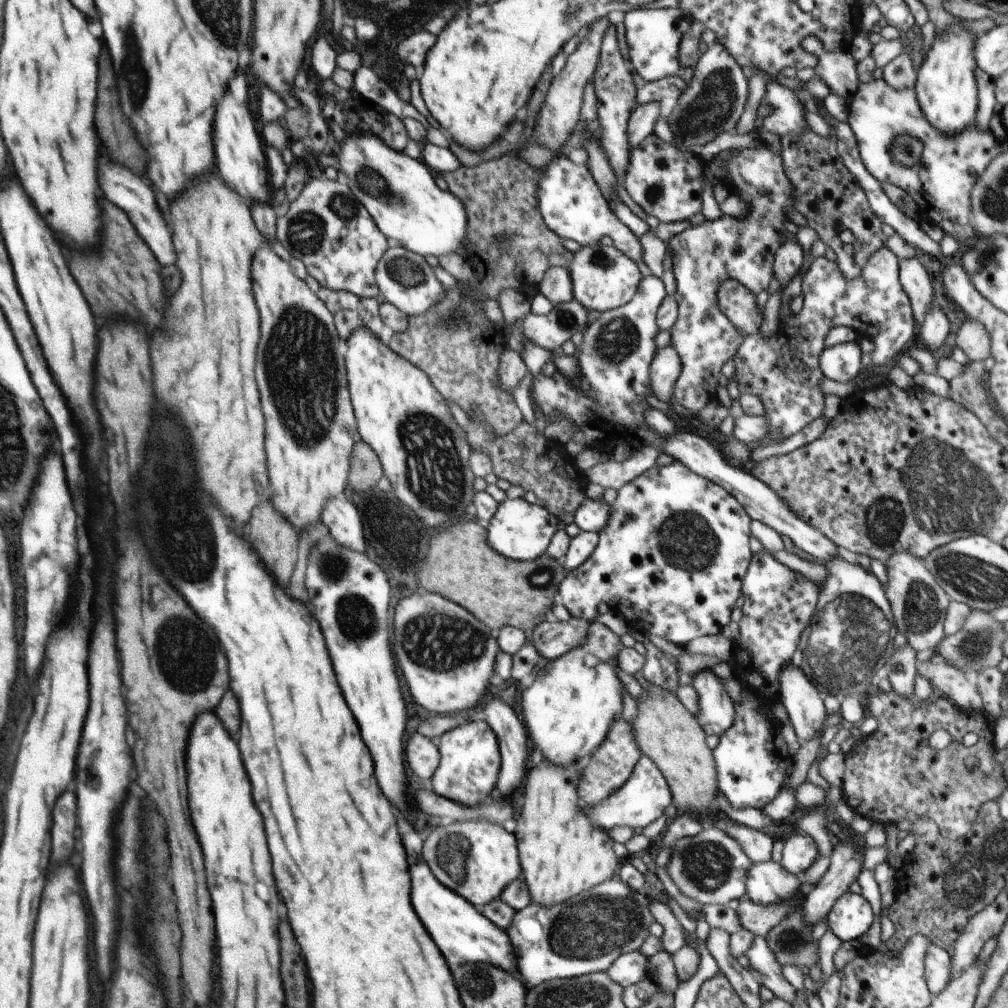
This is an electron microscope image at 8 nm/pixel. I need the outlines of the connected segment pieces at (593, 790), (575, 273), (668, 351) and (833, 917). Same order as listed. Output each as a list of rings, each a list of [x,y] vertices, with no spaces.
[[[616,719],[612,728],[608,730],[608,736],[604,738],[604,742],[596,749],[596,754],[590,758],[590,762],[581,772],[578,796],[582,803],[594,806],[600,804],[602,800],[608,800],[616,790],[620,790],[630,780],[632,770],[641,756],[642,752],[636,744],[632,724],[624,719]]]
[[[602,243],[583,246],[574,253],[568,272],[572,278],[574,299],[576,299],[592,316],[628,304],[637,294],[642,274],[636,264],[616,247],[604,246]]]
[[[672,344],[656,351],[650,364],[650,386],[652,395],[660,402],[669,402],[673,398],[675,382],[682,372],[682,360]]]
[[[848,892],[832,905],[826,920],[829,929],[842,942],[848,942],[866,934],[874,922],[874,912],[862,894]]]

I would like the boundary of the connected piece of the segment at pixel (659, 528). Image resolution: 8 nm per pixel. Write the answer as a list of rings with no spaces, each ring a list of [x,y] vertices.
[[[674,461],[670,465],[656,466],[645,470],[632,482],[617,490],[616,500],[609,503],[609,506],[610,516],[608,517],[608,524],[606,524],[606,528],[602,528],[598,533],[599,541],[595,551],[592,552],[592,556],[578,568],[567,571],[567,575],[558,587],[556,601],[560,602],[572,617],[593,623],[600,614],[598,611],[598,592],[602,596],[602,592],[608,590],[608,592],[612,592],[612,600],[616,600],[616,596],[618,596],[618,602],[628,602],[629,610],[628,613],[623,613],[624,617],[626,617],[626,614],[628,616],[632,614],[630,618],[634,621],[639,620],[640,628],[642,626],[650,628],[650,631],[653,631],[656,636],[662,636],[668,642],[674,642],[681,648],[695,638],[717,635],[724,626],[730,624],[732,610],[736,607],[735,603],[739,594],[742,594],[742,580],[744,580],[744,576],[746,576],[750,566],[750,560],[752,560],[752,553],[750,552],[750,523],[752,519],[748,516],[742,504],[736,500],[735,496],[732,496],[730,492],[726,492],[722,486],[714,484],[712,480],[692,472],[690,468],[686,468],[681,462]]]

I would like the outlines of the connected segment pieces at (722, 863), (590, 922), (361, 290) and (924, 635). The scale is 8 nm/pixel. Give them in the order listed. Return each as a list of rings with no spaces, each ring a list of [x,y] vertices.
[[[712,826],[696,836],[680,838],[672,846],[666,869],[680,892],[690,900],[703,905],[728,905],[731,900],[746,898],[746,874],[752,864],[736,840]]]
[[[616,874],[612,879],[602,882],[590,891],[580,893],[552,908],[530,903],[516,911],[510,928],[505,931],[510,936],[510,944],[518,962],[516,966],[522,981],[530,986],[536,986],[551,980],[571,979],[598,971],[605,972],[622,954],[639,951],[644,940],[650,936],[649,927],[656,923],[656,918],[648,908],[650,902],[658,902],[658,900],[633,890]]]
[[[314,178],[307,181],[300,196],[290,203],[288,212],[277,218],[275,238],[292,257],[302,260],[306,270],[321,287],[346,291],[360,298],[376,298],[380,289],[375,281],[375,270],[391,242],[388,240],[364,204],[360,204],[347,183],[337,180]]]
[[[896,552],[885,562],[888,582],[885,595],[890,603],[898,632],[906,636],[907,643],[915,650],[936,650],[944,637],[944,621],[951,601],[920,556],[912,552]]]

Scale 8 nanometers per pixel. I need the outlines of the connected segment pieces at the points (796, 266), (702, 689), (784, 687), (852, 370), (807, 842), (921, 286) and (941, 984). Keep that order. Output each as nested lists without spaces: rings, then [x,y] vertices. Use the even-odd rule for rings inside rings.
[[[787,239],[779,248],[774,259],[774,273],[783,289],[794,280],[804,262],[804,251],[798,242]]]
[[[710,668],[700,670],[693,680],[700,706],[697,720],[707,736],[720,736],[734,724],[734,703],[722,681]]]
[[[788,664],[783,668],[780,678],[779,702],[784,704],[800,743],[814,738],[816,732],[824,726],[828,715],[820,690],[802,668]]]
[[[847,342],[846,344],[832,346],[832,348],[825,348],[820,354],[820,370],[826,378],[837,382],[859,381],[863,368],[860,363],[862,353],[857,342]]]
[[[794,834],[784,841],[782,850],[782,868],[794,874],[803,876],[806,870],[818,858],[819,850],[814,838],[806,834]]]
[[[918,257],[904,258],[899,260],[899,279],[904,292],[910,298],[915,320],[921,323],[926,312],[932,307],[932,298],[934,298],[930,275]]]
[[[930,944],[924,958],[924,966],[926,966],[926,980],[928,980],[928,988],[932,996],[944,992],[946,986],[952,982],[950,962],[952,958],[946,949]]]

